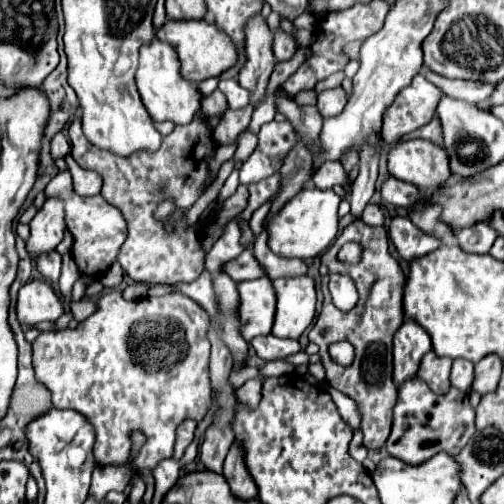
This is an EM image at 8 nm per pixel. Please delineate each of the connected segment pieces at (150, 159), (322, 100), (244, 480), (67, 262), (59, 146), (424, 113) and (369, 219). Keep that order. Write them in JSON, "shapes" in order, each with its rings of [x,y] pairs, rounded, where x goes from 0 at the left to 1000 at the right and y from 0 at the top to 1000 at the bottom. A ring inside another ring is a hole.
{"shapes":[[[[393,220],[393,228],[385,228],[385,236],[373,248],[349,248],[345,260],[321,276],[313,300],[270,300],[250,315],[218,308],[214,300],[179,288],[163,260],[159,228],[147,232],[135,264],[147,319],[163,335],[190,339],[202,351],[202,391],[230,407],[254,442],[254,470],[234,502],[234,522],[242,526],[242,534],[270,562],[290,565],[345,565],[353,558],[385,558],[405,538],[409,498],[401,494],[401,474],[409,466],[409,450],[393,454],[393,446],[373,446],[369,423],[405,387],[405,379],[417,371],[417,359],[425,355],[417,347],[417,319],[429,304],[429,276],[409,228]],[[325,395],[345,395],[341,427],[357,427],[341,458],[329,454],[333,431],[306,431],[313,403],[321,403]]],[[[679,173],[631,185],[631,220],[643,236],[675,228],[683,220],[687,204],[690,204],[690,196],[687,196],[687,185]]],[[[472,879],[456,887],[456,899],[448,903],[444,915],[444,946],[456,958],[456,974],[472,990],[504,990],[512,982],[512,966],[496,950],[496,938],[488,935],[484,911],[480,911],[480,891]]],[[[123,510],[123,550],[119,550],[115,573],[131,589],[131,605],[127,605],[131,617],[139,617],[139,609],[135,609],[135,601],[139,601],[139,577],[143,577],[143,565],[155,554],[159,554],[159,538],[155,538],[147,514],[143,510]]],[[[111,264],[111,268],[103,272],[103,280],[99,280],[99,308],[103,308],[103,315],[127,312],[135,300],[139,300],[139,288],[135,288],[131,272],[127,272],[123,264]]],[[[829,145],[813,173],[798,177],[782,204],[766,212],[758,232],[758,272],[766,288],[786,284],[798,268],[845,248],[861,224],[877,181]]],[[[730,407],[730,411],[722,415],[722,423],[718,423],[718,438],[722,438],[726,446],[762,446],[762,423],[758,423],[758,415],[746,411],[746,407]]]]}

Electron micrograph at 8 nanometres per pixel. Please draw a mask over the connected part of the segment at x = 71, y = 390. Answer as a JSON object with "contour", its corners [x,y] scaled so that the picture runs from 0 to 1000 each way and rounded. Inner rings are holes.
{"contour":[[[218,577],[190,597],[190,609],[147,657],[83,657],[67,673],[63,712],[71,752],[99,772],[111,812],[147,812],[187,847],[190,919],[254,919],[262,895],[258,855],[282,855],[290,879],[266,903],[262,927],[270,938],[282,931],[302,935],[317,915],[341,907],[349,847],[365,831],[401,835],[417,808],[413,625],[357,577],[274,597],[250,597],[238,577]]]}

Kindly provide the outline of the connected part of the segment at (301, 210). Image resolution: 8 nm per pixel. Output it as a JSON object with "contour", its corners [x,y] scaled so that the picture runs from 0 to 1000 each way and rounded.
{"contour":[[[599,375],[552,423],[544,423],[544,435],[536,435],[536,442],[528,442],[528,458],[536,458],[536,494],[563,514],[607,518],[635,506],[667,474],[671,407],[675,391],[659,375]]]}

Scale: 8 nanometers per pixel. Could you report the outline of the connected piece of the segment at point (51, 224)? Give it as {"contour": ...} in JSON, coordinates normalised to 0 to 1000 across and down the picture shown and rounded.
{"contour":[[[95,391],[83,415],[71,423],[71,431],[60,438],[60,474],[56,474],[56,498],[60,502],[91,502],[111,494],[111,486],[123,478],[131,454],[127,438],[127,403],[123,395]]]}

